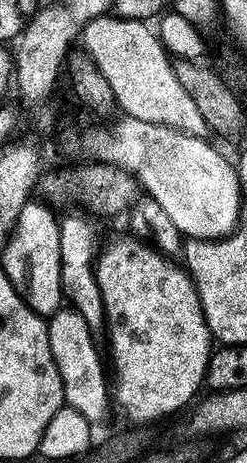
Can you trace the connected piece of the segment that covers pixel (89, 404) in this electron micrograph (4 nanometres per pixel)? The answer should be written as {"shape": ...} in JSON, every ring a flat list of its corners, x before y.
{"shape":[[63,308,49,315,48,344,52,344,52,360,56,360,56,368,60,372,65,405,71,406,76,412,80,412,80,416,84,416,84,420,88,420,92,424,98,424,98,422,105,420,106,409,111,409,112,398,108,393,107,371,105,374,102,371,101,364,94,362,94,338,96,338,95,331,90,329,88,320,84,320,84,316,80,316,80,312,76,312,72,308]]}

